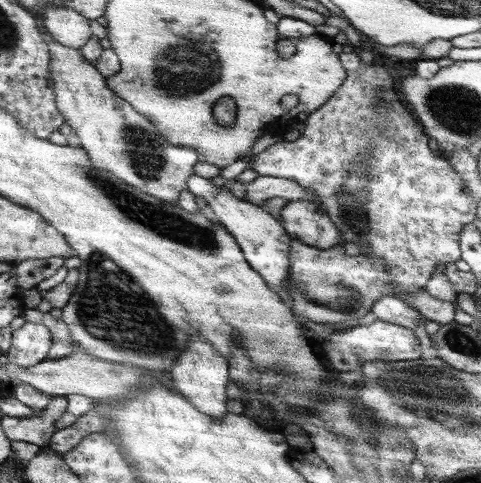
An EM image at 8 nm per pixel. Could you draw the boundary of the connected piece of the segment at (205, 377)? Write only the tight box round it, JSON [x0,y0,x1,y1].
[170,337,230,419]

